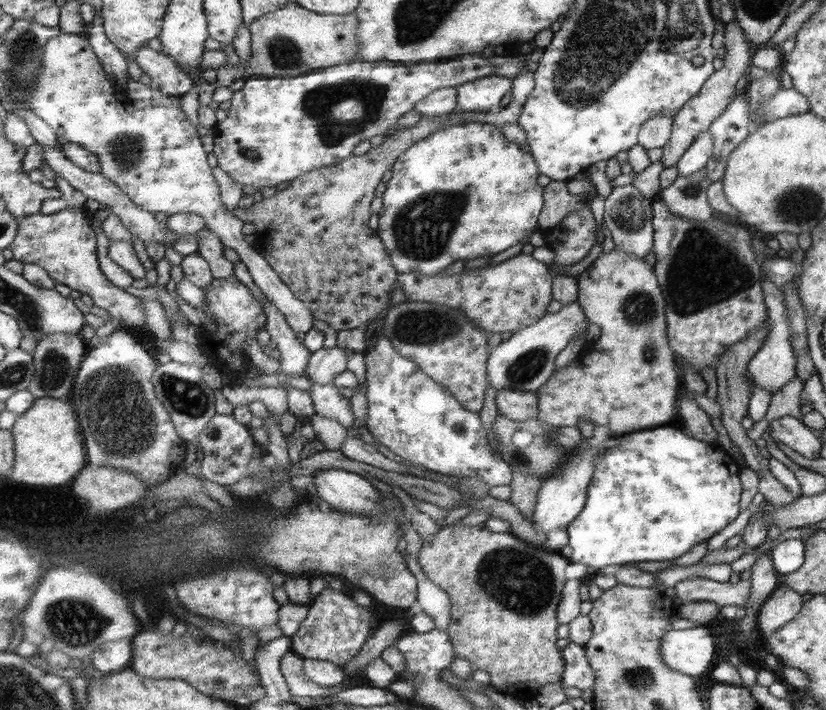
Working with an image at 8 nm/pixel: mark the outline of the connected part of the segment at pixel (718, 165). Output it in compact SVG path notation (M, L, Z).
M743 92L735 94L708 129L713 137L713 149L705 166L705 176L709 182L715 182L723 177L731 152L750 132L750 106Z

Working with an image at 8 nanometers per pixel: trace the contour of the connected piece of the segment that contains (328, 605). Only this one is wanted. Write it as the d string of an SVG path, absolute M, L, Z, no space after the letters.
M325 581L321 592L312 597L312 601L308 604L307 617L294 637L289 638L289 652L294 652L295 656L302 660L305 658L325 660L340 667L361 650L363 642L371 633L369 617L371 615L367 609L355 604L340 591L332 590Z

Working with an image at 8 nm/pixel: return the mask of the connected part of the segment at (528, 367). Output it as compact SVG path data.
M572 302L562 306L559 311L547 313L537 322L512 334L505 342L500 342L489 350L486 360L486 374L490 388L536 393L553 372L553 360L556 354L565 348L571 340L584 338L588 322L582 308Z

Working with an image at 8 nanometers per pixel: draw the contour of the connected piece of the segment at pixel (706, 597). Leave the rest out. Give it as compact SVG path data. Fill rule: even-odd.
M690 576L672 582L675 596L681 603L687 601L714 602L722 606L737 606L740 612L744 608L751 592L750 579L739 579L737 582L713 582L700 576Z

